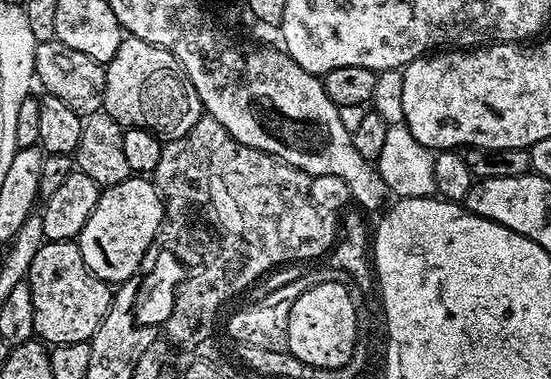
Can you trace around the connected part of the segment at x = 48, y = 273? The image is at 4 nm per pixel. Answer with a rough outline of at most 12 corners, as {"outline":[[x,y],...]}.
{"outline":[[75,240],[45,241],[26,278],[34,334],[91,342],[114,296]]}

